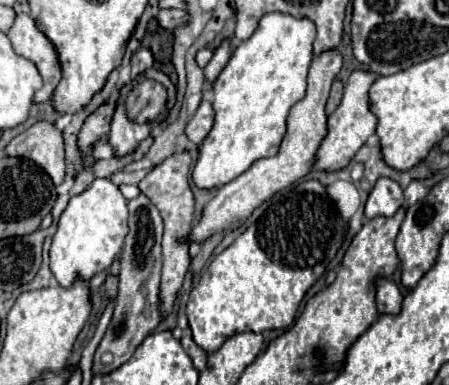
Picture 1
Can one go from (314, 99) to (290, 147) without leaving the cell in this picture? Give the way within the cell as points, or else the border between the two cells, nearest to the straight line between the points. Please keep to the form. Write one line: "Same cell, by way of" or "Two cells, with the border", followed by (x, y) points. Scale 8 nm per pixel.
Same cell, by way of (302, 123)

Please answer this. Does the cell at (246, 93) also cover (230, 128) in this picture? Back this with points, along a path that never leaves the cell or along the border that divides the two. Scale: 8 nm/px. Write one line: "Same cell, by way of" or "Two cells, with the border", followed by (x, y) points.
Same cell, by way of (237, 98)

